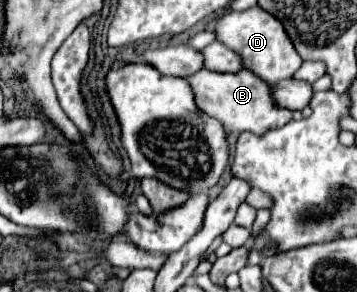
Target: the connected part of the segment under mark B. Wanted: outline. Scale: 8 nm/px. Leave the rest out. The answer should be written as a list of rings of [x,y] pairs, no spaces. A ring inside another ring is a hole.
[[[203,69],[203,71],[195,71],[185,79],[193,87],[193,95],[199,111],[211,115],[213,119],[219,119],[227,135],[243,133],[243,131],[263,135],[265,131],[283,127],[293,119],[291,111],[283,111],[273,103],[271,87],[247,69],[241,69],[239,73],[213,73]]]

